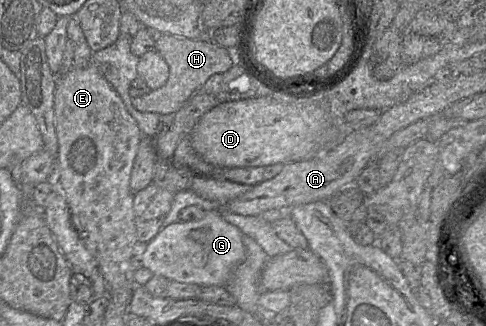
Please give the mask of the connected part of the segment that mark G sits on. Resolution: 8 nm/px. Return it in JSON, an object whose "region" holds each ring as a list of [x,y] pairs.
{"region":[[[221,210],[206,211],[201,220],[174,222],[146,245],[141,266],[169,281],[196,284],[201,287],[225,286],[234,269],[245,259],[243,234],[221,215]]]}

